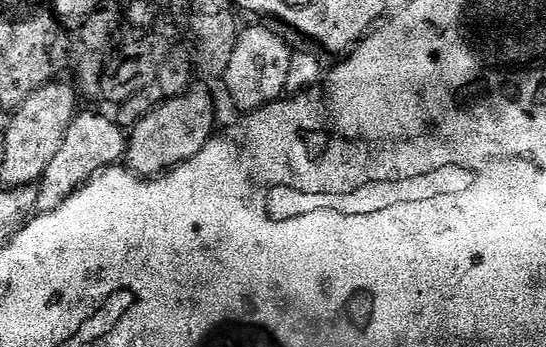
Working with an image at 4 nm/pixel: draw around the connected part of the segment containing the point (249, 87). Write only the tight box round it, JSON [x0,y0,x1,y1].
[224,25,295,111]

